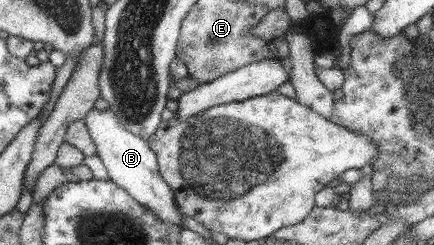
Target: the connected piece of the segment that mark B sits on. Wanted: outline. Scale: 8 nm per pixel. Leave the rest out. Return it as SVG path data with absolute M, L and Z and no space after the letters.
M94 107L87 113L84 121L91 140L97 145L98 156L107 169L111 182L123 187L139 204L155 211L160 219L183 227L175 206L174 191L159 172L158 155L150 147L149 142L125 128L116 112L109 107L105 110Z

